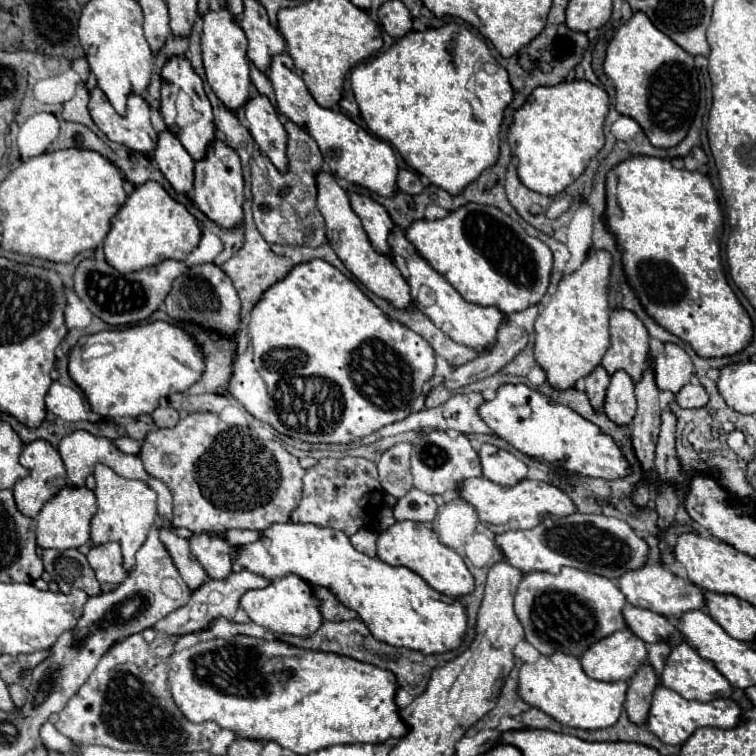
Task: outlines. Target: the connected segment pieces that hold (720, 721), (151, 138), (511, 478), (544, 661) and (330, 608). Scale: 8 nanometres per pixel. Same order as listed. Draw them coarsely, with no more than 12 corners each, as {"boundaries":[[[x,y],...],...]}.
{"boundaries":[[[658,685],[646,727],[682,745],[700,727],[734,729],[732,699],[688,701]],[[90,91],[90,115],[110,141],[142,155],[156,149],[150,107],[130,97],[120,117],[106,95]],[[480,449],[484,477],[512,487],[528,473],[512,453]],[[578,657],[520,667],[520,697],[576,729],[612,727],[628,683]],[[314,587],[324,621],[356,619],[358,613],[326,587]]]}

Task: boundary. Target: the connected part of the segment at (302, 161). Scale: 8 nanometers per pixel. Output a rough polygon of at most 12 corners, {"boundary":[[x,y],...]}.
{"boundary":[[286,121],[290,171],[252,167],[252,211],[270,243],[326,241],[316,141]]}

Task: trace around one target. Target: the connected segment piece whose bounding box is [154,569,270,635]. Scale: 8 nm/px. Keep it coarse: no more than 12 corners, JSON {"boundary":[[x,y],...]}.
{"boundary":[[232,573],[206,581],[154,629],[186,635],[218,617],[234,619],[240,597],[270,579]]}

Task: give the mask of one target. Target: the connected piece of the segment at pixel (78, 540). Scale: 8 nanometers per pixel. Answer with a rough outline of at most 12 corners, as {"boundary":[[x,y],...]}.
{"boundary":[[64,487],[36,517],[36,545],[90,543],[96,497]]}

